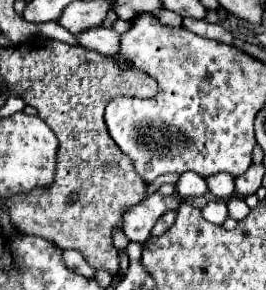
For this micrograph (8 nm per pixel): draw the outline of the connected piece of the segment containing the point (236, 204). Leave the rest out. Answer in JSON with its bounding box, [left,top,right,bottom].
[228,197,250,221]

